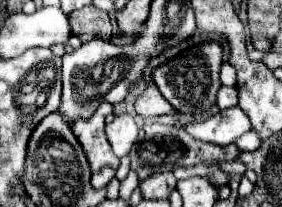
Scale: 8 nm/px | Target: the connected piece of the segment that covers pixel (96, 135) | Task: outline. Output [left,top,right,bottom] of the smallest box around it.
[71,103,119,173]

